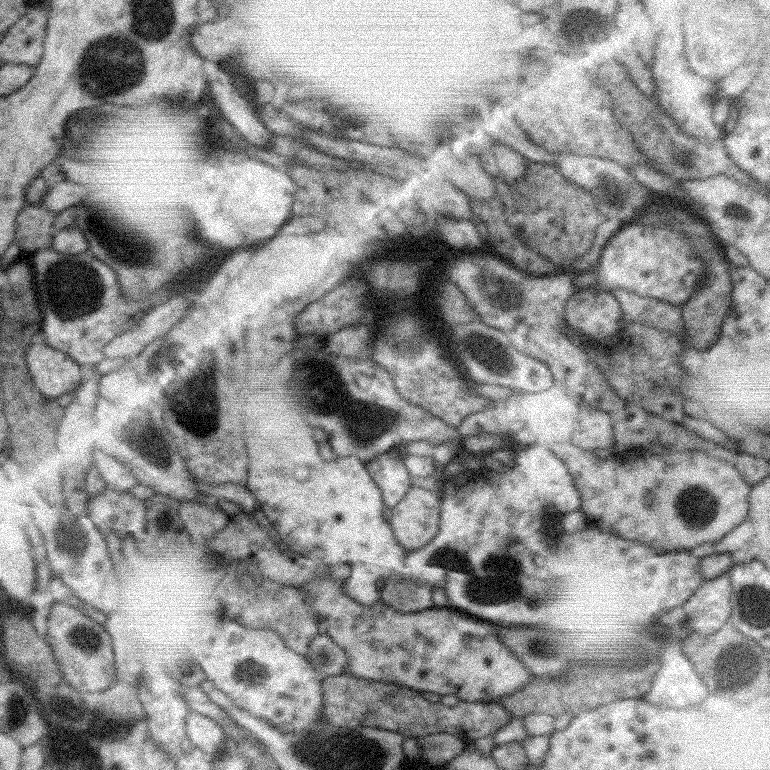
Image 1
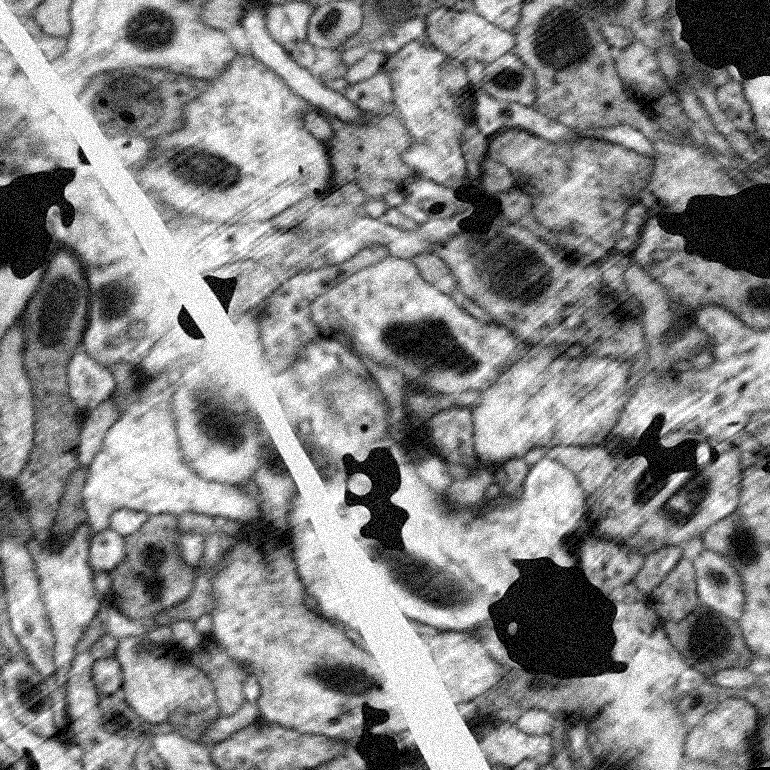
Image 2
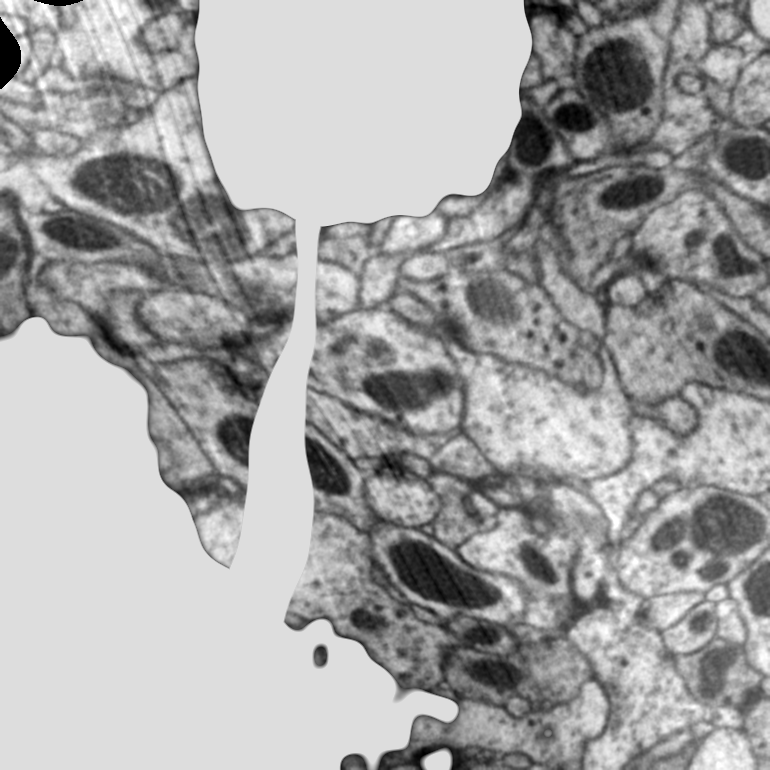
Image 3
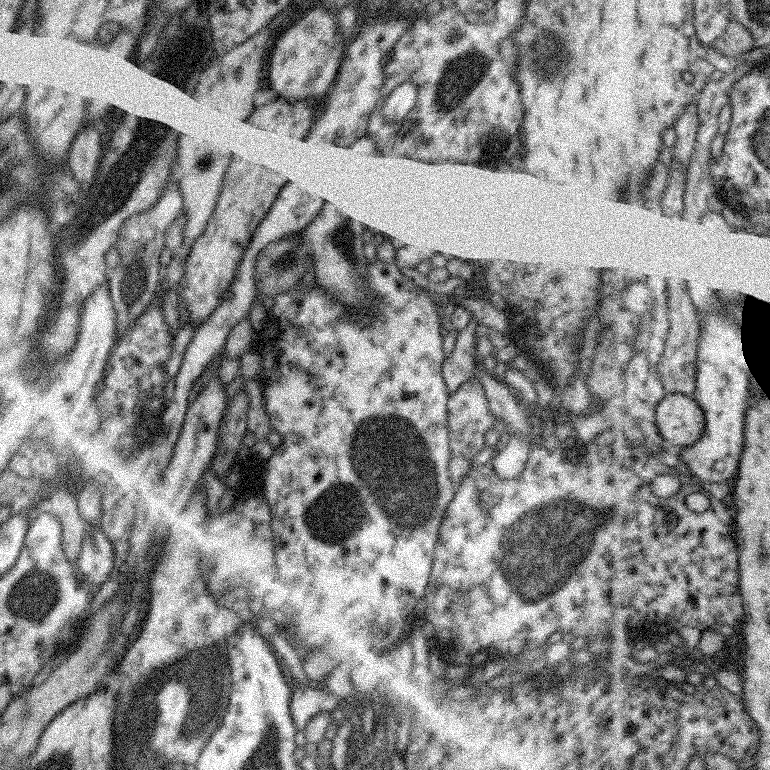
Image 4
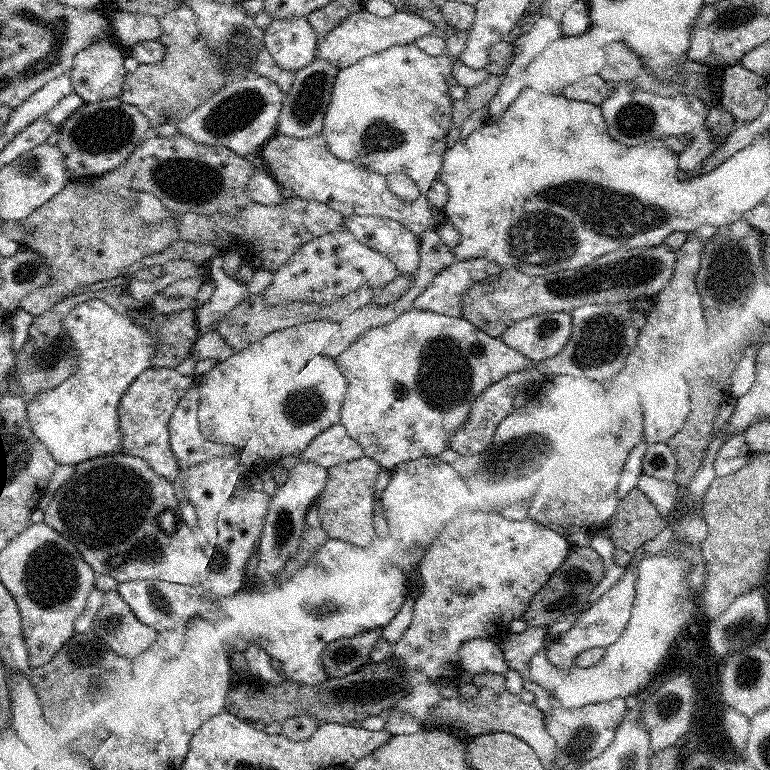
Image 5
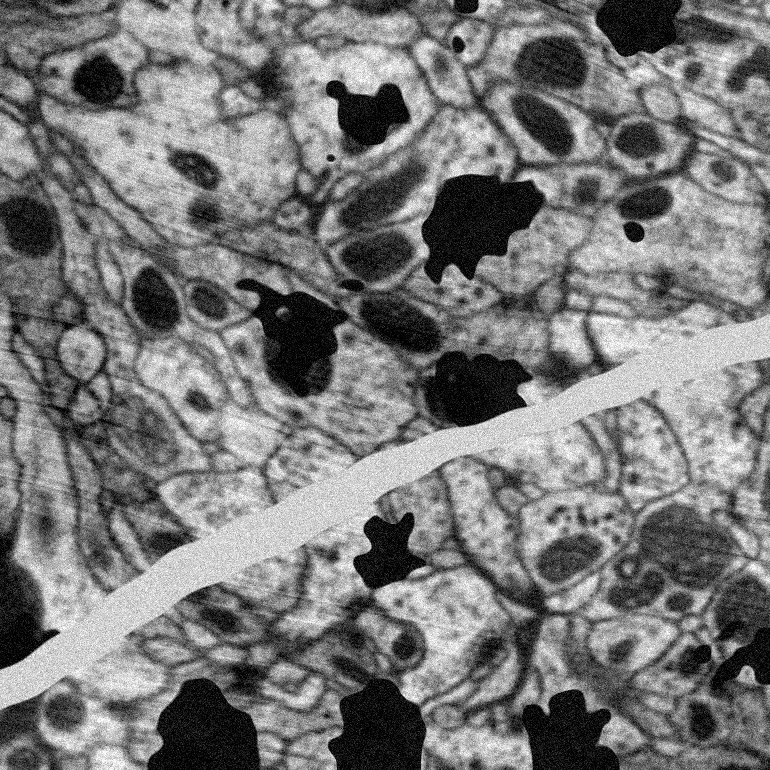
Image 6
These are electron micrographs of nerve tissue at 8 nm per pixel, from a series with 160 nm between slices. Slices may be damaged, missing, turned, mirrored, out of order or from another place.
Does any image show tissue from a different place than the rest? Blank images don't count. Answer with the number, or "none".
4

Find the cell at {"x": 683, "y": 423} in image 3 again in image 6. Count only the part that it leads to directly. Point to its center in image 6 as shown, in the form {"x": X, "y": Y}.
{"x": 653, "y": 464}

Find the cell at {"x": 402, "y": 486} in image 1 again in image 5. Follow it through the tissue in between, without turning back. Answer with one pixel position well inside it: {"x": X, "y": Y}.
{"x": 427, "y": 500}

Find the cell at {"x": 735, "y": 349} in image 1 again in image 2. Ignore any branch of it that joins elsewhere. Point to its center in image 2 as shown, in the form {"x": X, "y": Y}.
{"x": 749, "y": 372}

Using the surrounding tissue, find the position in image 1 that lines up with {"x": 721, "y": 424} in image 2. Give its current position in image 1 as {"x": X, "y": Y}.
{"x": 706, "y": 459}

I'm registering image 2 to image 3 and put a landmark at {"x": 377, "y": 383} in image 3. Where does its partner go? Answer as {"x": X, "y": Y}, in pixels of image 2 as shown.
{"x": 370, "y": 338}

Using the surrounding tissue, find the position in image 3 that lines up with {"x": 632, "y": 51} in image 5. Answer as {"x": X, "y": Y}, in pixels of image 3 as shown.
{"x": 122, "y": 26}

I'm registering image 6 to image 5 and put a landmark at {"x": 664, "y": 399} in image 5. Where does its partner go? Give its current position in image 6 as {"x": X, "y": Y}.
{"x": 85, "y": 347}

